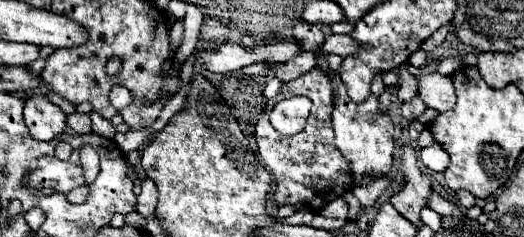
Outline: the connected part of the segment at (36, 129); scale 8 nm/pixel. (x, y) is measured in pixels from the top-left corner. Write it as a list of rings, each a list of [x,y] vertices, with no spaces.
[[[47,96],[25,100],[25,122],[35,140],[53,140],[67,128],[67,116]]]

